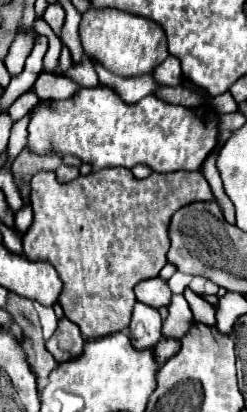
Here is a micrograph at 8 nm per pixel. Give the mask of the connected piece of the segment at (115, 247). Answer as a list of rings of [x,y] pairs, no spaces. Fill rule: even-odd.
[[[114,167],[86,177],[78,177],[72,183],[58,183],[54,173],[38,173],[32,183],[30,205],[34,209],[34,221],[22,235],[24,255],[34,261],[48,261],[56,267],[64,289],[60,305],[64,315],[74,321],[82,337],[96,339],[98,335],[110,335],[124,331],[130,325],[132,309],[136,303],[134,287],[142,279],[156,277],[166,265],[166,251],[170,247],[168,227],[172,215],[192,201],[212,201],[208,181],[200,171],[174,171],[174,173],[152,173],[146,179],[136,179],[130,169]]]

